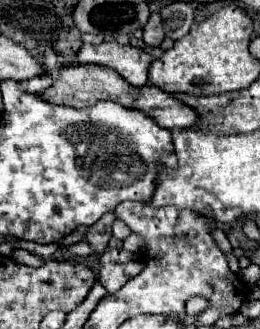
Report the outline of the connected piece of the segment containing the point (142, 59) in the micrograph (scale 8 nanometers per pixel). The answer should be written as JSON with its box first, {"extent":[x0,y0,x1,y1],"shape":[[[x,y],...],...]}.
{"extent":[77,41,151,87],"shape":[[[111,41],[101,45],[83,45],[77,53],[77,61],[81,65],[97,63],[97,65],[111,67],[129,85],[143,87],[147,83],[147,69],[149,69],[151,57],[143,49],[131,47],[131,45],[119,45]]]}

